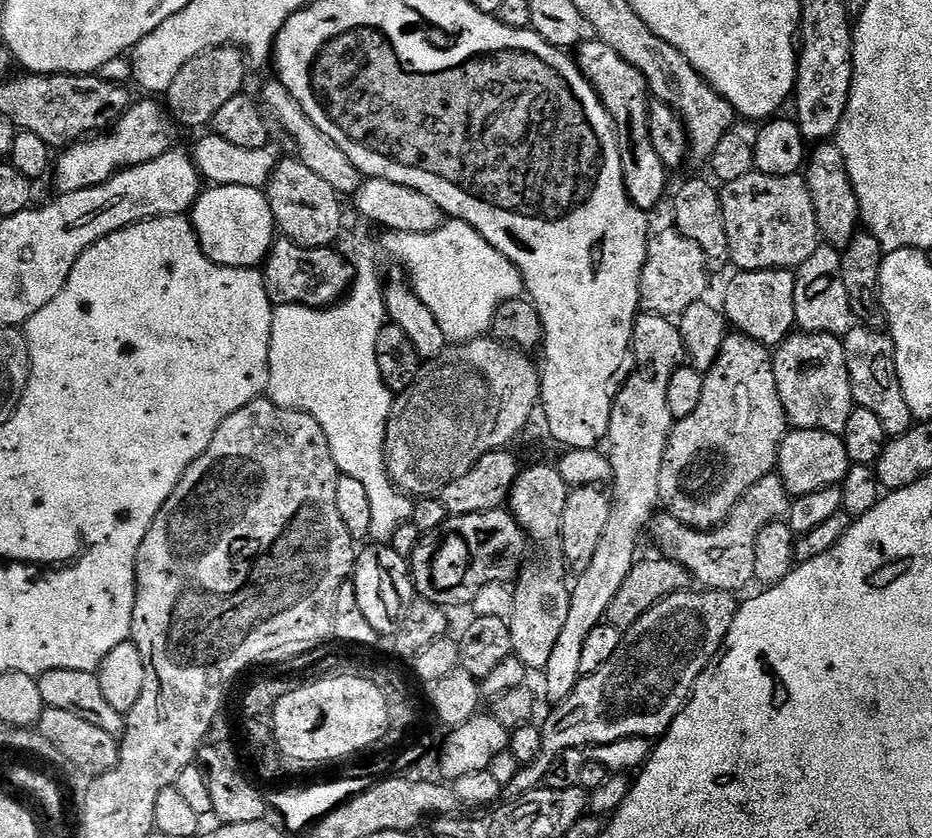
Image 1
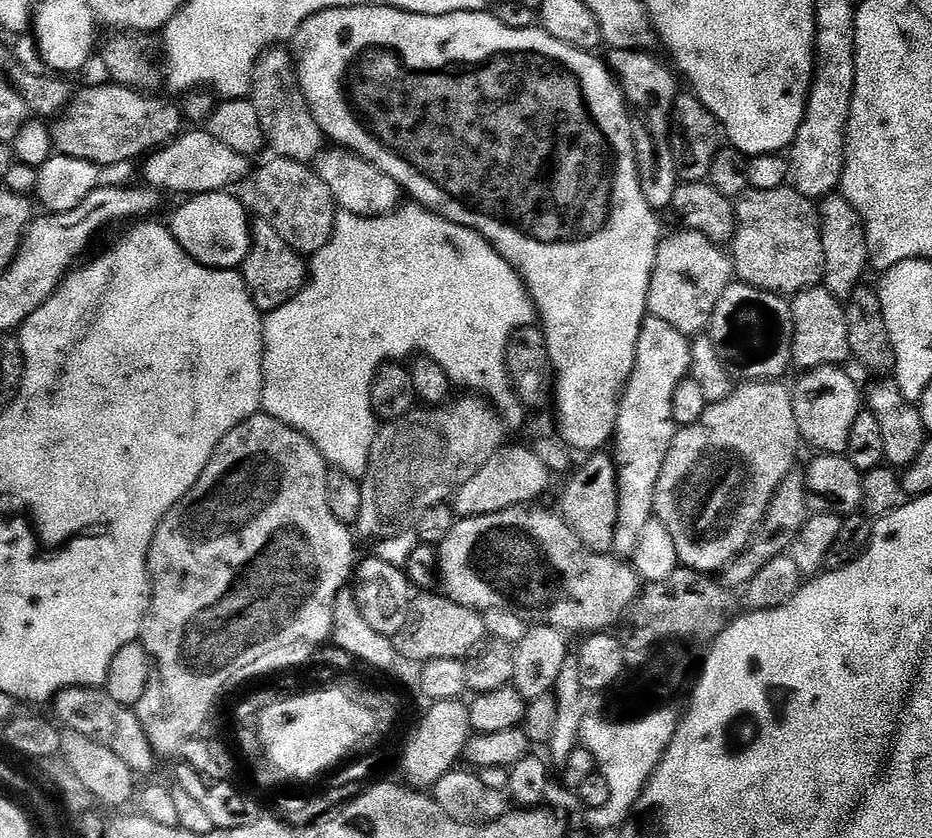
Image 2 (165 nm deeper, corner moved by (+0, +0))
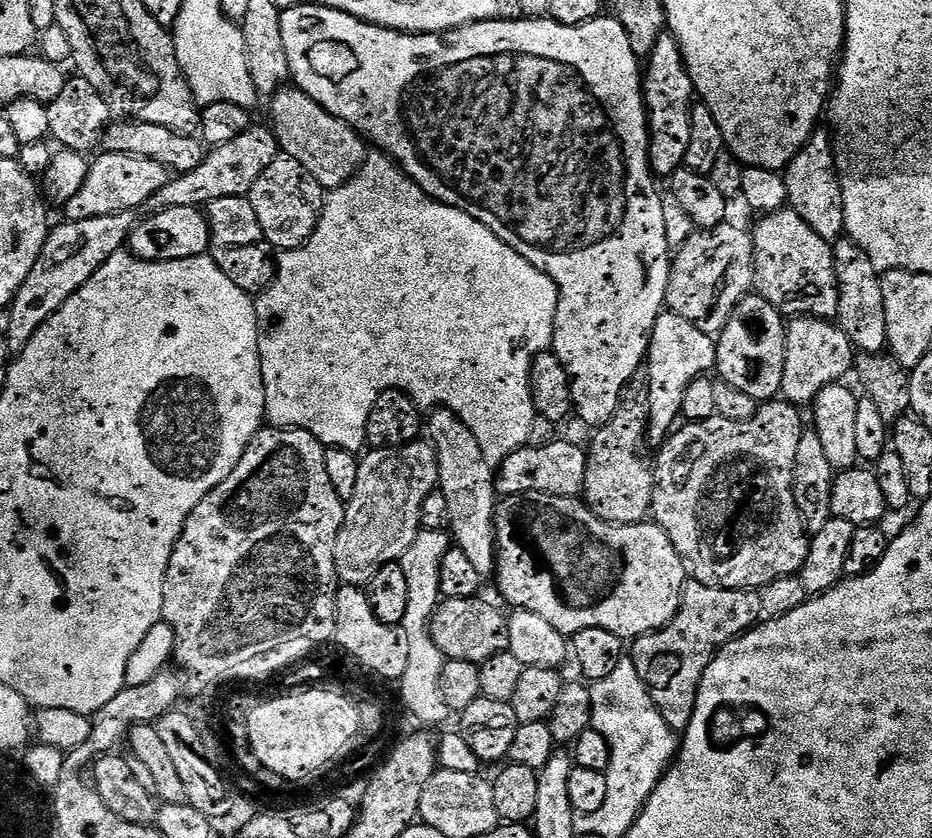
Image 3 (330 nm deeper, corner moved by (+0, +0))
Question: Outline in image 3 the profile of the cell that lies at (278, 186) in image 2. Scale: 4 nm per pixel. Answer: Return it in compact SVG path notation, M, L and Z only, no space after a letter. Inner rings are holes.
M281 154L270 162L262 178L254 182L247 200L254 206L264 239L276 250L291 250L301 246L312 237L320 224L320 216L326 203L326 189L306 170L302 162L293 156Z

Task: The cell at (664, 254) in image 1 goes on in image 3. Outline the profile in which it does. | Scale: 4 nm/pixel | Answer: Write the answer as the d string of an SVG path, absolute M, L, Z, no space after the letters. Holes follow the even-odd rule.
M728 227L700 230L689 237L675 253L668 283L667 307L713 338L719 337L731 322L740 301L753 291L756 280L751 235Z

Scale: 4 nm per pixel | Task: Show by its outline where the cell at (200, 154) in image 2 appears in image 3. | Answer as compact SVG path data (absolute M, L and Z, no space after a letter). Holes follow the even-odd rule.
M127 153L101 154L103 155L96 162L93 161L81 191L64 208L64 213L67 214L65 217L69 221L143 209L148 199L158 194L158 190L162 190L162 186L169 182L170 170L162 162Z

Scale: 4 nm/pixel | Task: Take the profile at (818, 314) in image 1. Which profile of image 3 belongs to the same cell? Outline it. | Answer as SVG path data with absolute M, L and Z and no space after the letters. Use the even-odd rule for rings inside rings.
M812 314L803 318L805 320L788 324L788 374L783 391L783 395L797 406L811 405L823 388L841 383L845 379L844 375L853 371L858 356L852 339L839 323Z

